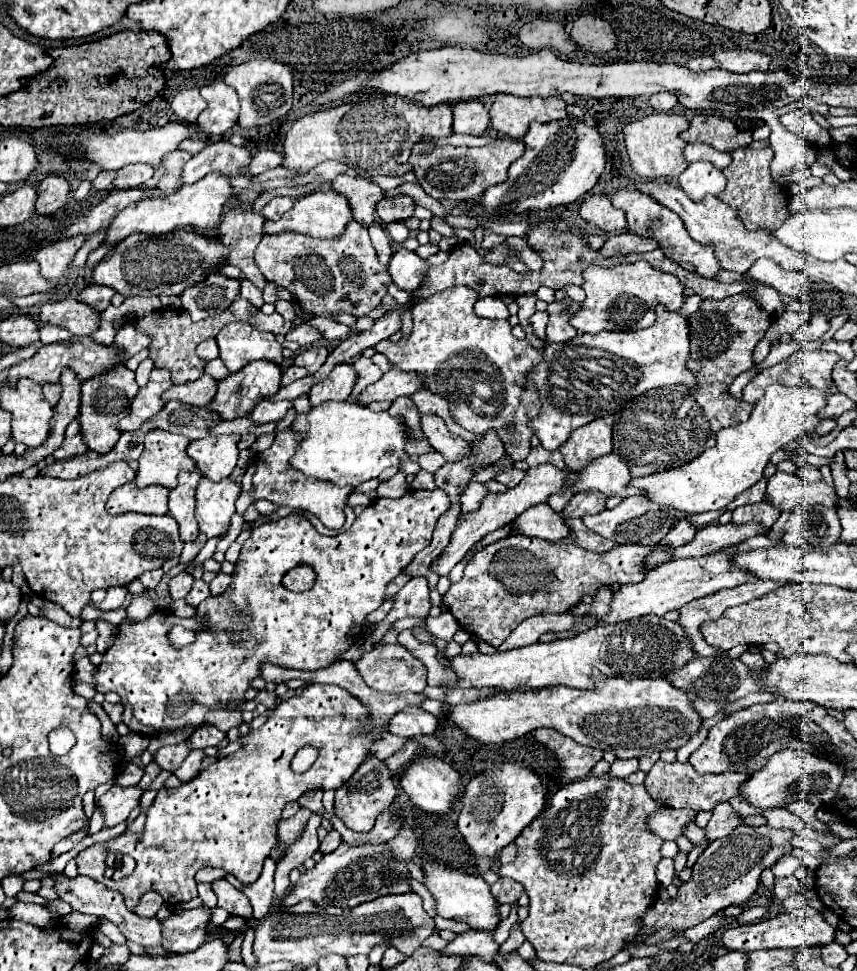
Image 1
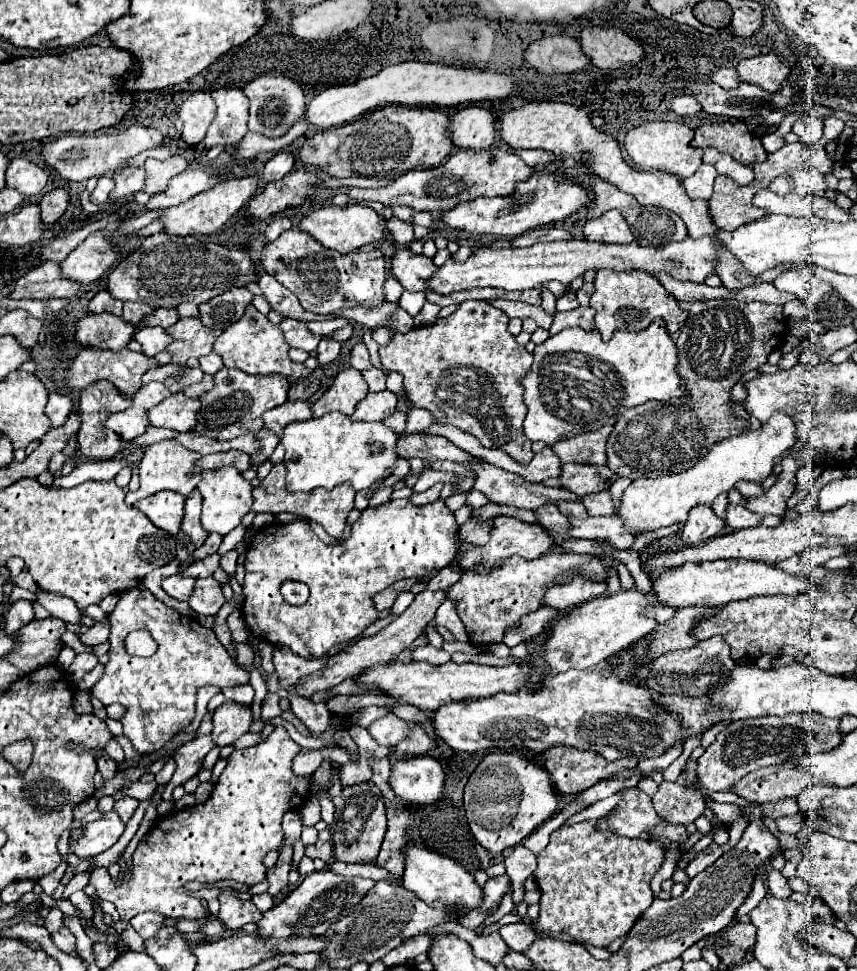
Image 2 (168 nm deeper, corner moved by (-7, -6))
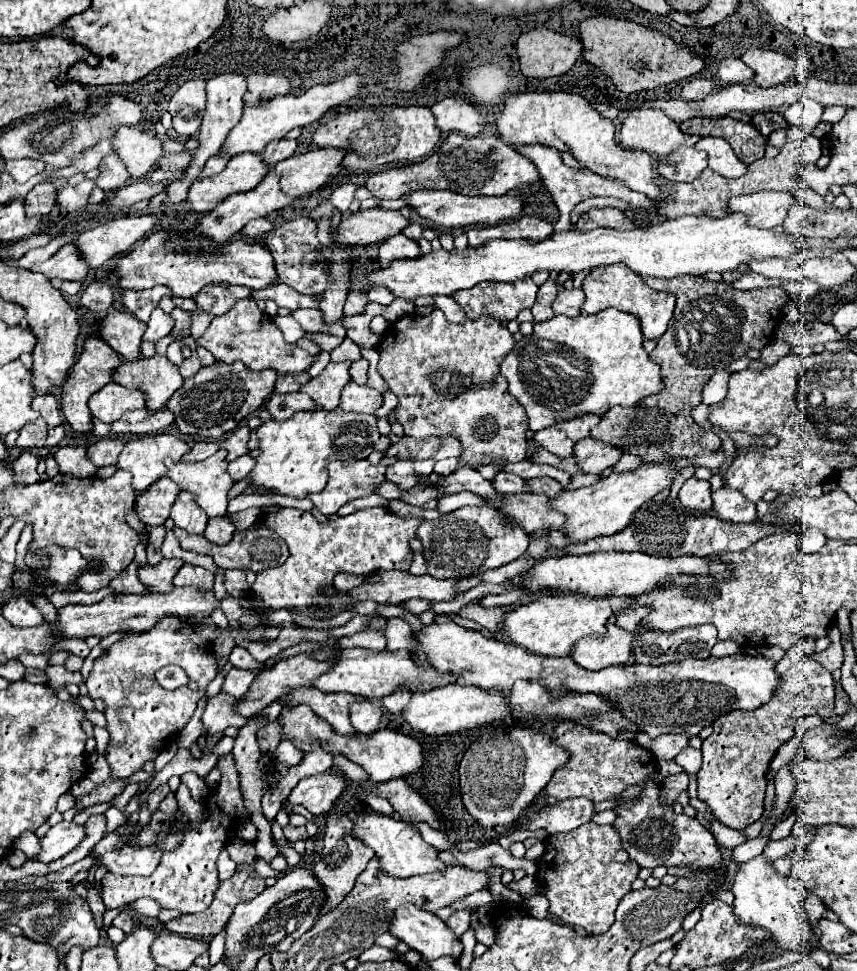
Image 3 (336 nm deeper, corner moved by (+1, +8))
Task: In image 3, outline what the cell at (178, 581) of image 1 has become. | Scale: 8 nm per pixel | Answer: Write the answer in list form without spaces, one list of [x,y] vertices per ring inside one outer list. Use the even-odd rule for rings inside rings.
[[[163,559],[159,565],[143,565],[139,567],[139,581],[155,593],[169,593],[175,587],[173,577],[181,567],[181,559]]]

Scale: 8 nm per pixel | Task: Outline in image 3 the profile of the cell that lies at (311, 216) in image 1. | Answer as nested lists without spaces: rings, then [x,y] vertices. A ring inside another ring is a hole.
[[[373,207],[373,209],[359,209],[359,211],[345,211],[337,231],[331,231],[335,235],[335,241],[343,243],[343,245],[373,245],[373,243],[381,243],[397,233],[401,233],[405,227],[409,225],[409,221],[399,213],[399,211],[385,211],[381,207]]]

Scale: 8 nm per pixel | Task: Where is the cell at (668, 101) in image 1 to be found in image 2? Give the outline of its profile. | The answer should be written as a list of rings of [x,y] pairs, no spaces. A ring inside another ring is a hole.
[[[679,95],[679,97],[673,99],[671,109],[673,109],[677,115],[681,115],[681,117],[693,117],[693,115],[697,115],[697,113],[701,111],[701,105],[699,105],[699,101],[697,101],[695,97]]]

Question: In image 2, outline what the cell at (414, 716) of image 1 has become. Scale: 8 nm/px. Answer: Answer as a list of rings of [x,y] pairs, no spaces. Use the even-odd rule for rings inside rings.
[[[389,713],[389,715],[381,717],[381,719],[375,719],[375,721],[367,727],[367,731],[371,733],[371,737],[373,737],[379,745],[383,745],[383,747],[395,747],[401,739],[405,739],[409,727],[407,727],[405,721],[401,721],[401,719],[397,719],[395,715]]]

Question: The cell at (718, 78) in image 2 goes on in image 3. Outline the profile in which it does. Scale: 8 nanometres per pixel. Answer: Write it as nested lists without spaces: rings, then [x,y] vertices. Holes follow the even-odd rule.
[[[727,57],[719,63],[717,77],[721,83],[741,83],[751,79],[751,69],[747,69],[747,65],[741,59]]]

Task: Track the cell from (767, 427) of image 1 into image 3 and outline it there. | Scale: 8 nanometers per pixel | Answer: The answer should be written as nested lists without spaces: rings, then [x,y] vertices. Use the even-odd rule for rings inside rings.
[[[665,457],[663,463],[641,463],[635,471],[627,473],[611,473],[607,477],[601,477],[591,487],[581,487],[577,491],[563,491],[557,499],[551,499],[551,507],[567,515],[567,523],[563,527],[565,535],[571,539],[571,543],[583,543],[587,539],[599,537],[599,535],[615,535],[621,529],[625,529],[633,515],[651,501],[657,493],[671,489],[673,481],[681,475],[681,469],[675,467],[679,459],[677,457]]]

